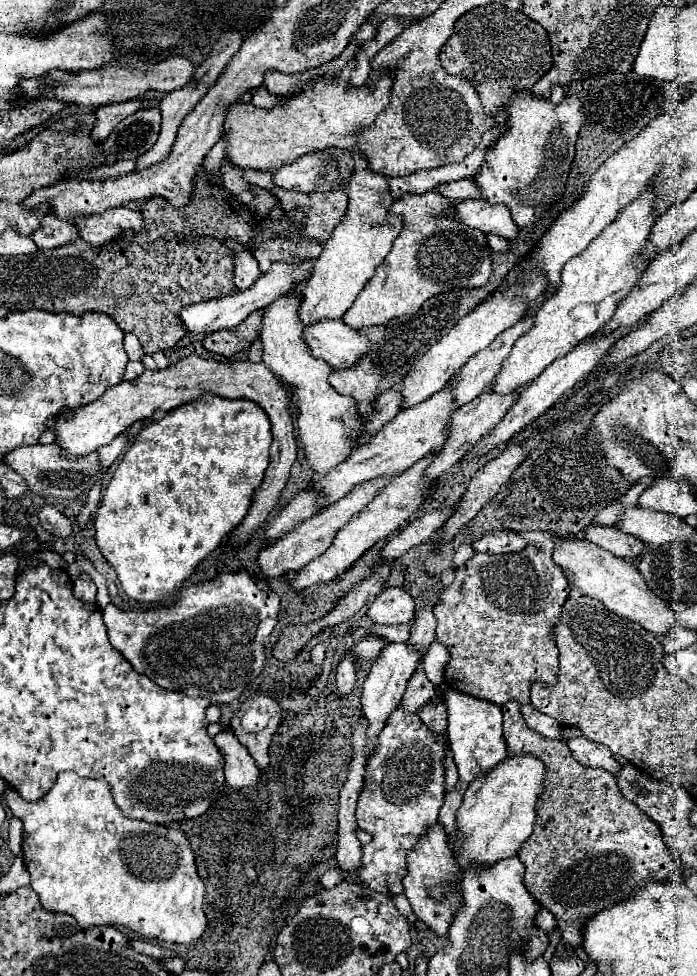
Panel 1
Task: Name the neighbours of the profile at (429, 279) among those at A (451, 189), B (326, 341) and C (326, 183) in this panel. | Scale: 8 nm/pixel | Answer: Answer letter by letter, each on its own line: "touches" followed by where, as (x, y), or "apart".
A: touches (442, 195)
B: touches (349, 326)
C: apart

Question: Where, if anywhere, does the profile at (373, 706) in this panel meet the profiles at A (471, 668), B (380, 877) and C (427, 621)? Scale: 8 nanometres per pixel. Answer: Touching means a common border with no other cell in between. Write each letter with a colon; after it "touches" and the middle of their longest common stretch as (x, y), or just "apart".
A: apart
B: touches (381, 731)
C: touches (412, 649)

